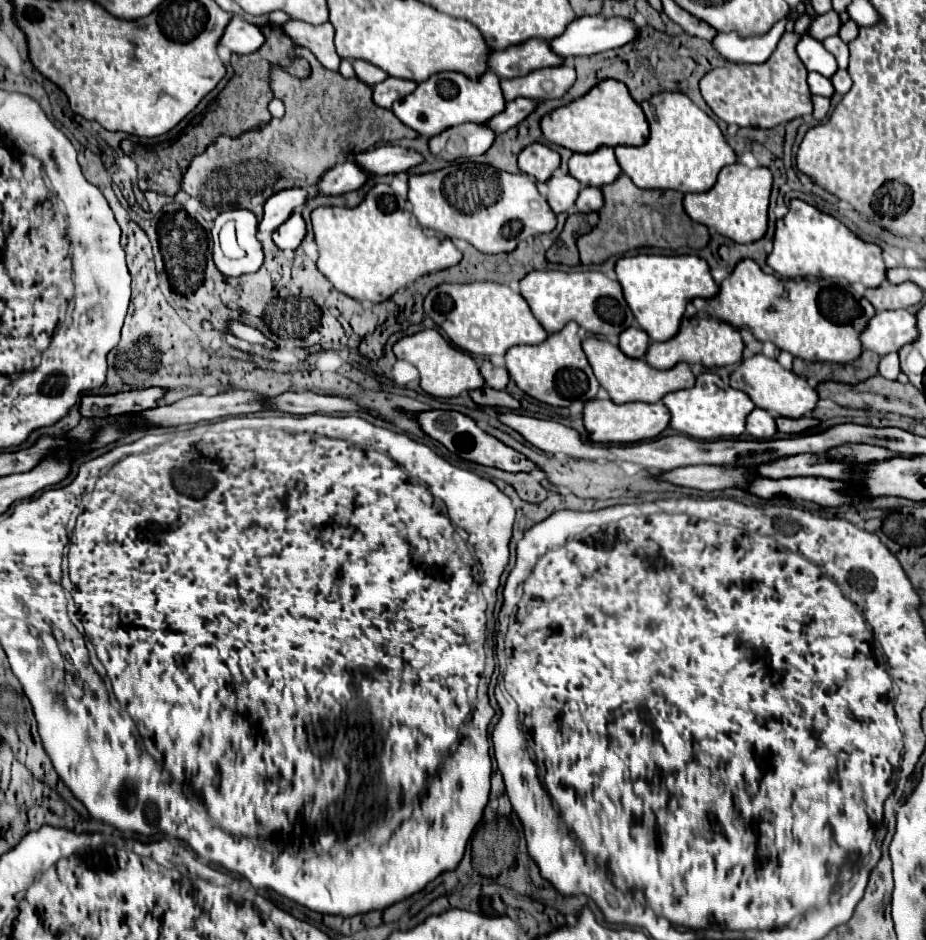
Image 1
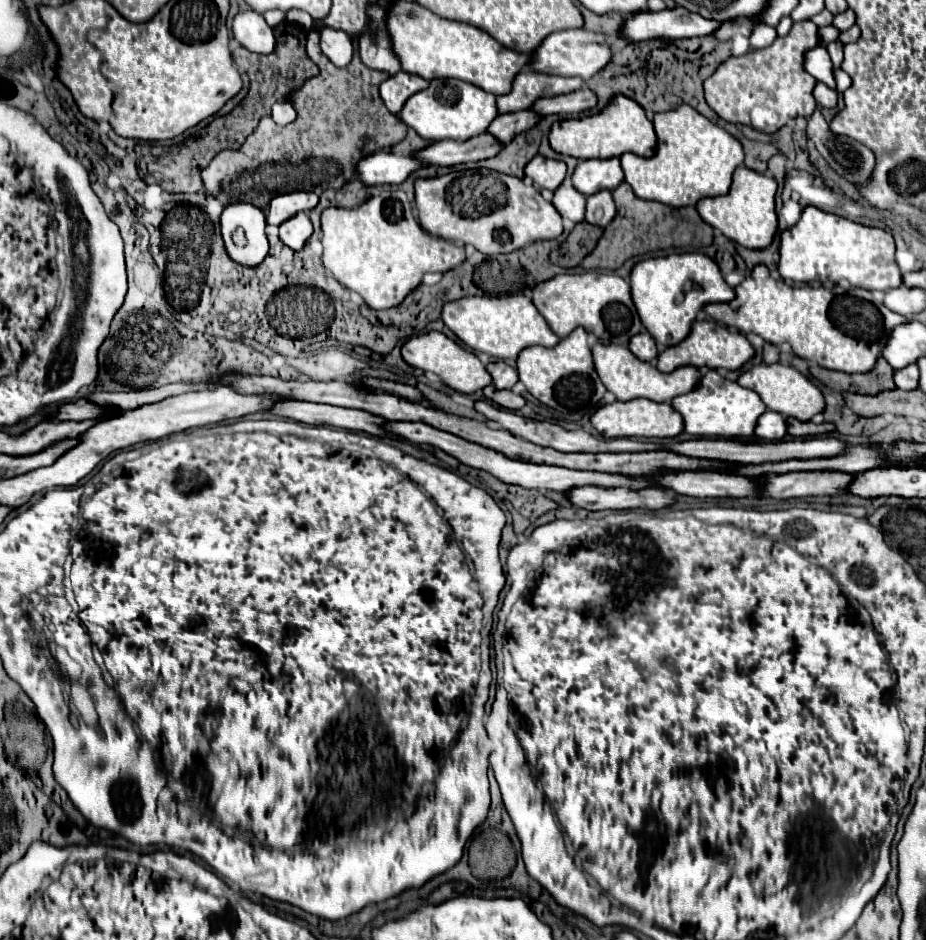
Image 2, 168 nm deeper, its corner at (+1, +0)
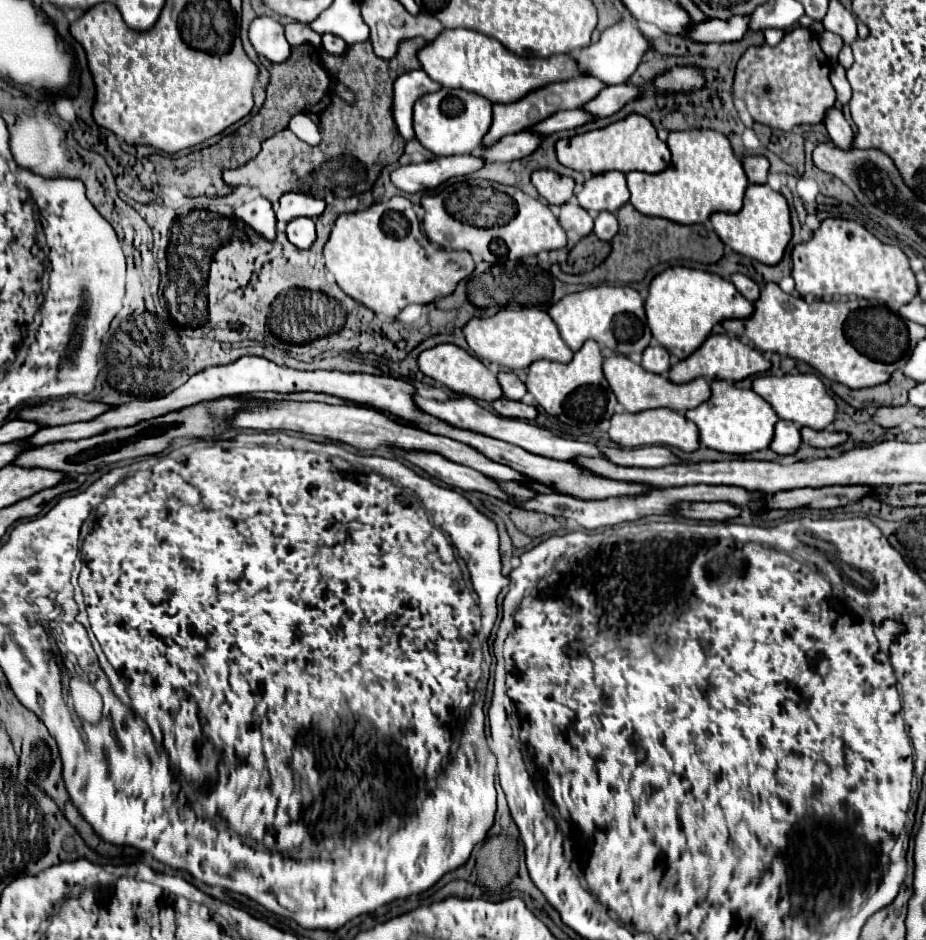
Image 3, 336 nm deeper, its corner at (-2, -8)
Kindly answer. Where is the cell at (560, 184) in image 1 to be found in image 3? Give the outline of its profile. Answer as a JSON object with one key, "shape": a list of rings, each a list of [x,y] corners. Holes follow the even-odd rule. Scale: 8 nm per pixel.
{"shape":[[[575,195],[571,197],[569,203],[561,205],[559,223],[563,225],[565,231],[575,231],[579,237],[587,237],[593,231],[593,217],[579,207]]]}

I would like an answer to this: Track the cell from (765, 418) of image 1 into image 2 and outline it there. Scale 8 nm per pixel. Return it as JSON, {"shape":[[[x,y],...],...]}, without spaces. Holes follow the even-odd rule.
{"shape":[[[766,411],[758,419],[758,425],[754,429],[754,435],[764,441],[780,441],[786,435],[786,423],[784,417],[776,411]]]}

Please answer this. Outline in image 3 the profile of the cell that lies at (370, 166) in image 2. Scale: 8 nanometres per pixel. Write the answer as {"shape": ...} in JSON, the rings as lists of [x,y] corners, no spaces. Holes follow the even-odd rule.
{"shape":[[[453,155],[453,157],[437,157],[427,163],[411,163],[399,167],[391,173],[391,181],[405,193],[417,193],[435,189],[451,177],[469,175],[479,171],[485,165],[477,155]]]}

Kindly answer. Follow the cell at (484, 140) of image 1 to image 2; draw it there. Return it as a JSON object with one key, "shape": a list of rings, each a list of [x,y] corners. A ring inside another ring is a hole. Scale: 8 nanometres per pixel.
{"shape":[[[518,111],[518,113],[504,113],[498,115],[486,129],[486,133],[494,133],[494,137],[498,137],[498,141],[502,141],[504,145],[508,141],[512,141],[518,133],[534,127],[538,123],[538,115],[532,111]]]}

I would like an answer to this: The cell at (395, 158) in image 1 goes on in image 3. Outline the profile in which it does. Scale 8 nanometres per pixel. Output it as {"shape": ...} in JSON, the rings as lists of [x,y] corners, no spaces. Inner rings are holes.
{"shape":[[[521,131],[521,133],[515,133],[515,135],[503,137],[499,143],[495,143],[489,149],[483,149],[481,157],[487,163],[501,163],[501,161],[521,159],[521,157],[527,157],[529,153],[533,153],[541,145],[541,141],[543,139],[541,139],[539,133]]]}

